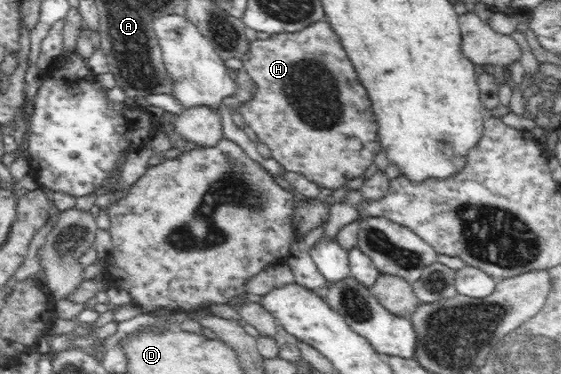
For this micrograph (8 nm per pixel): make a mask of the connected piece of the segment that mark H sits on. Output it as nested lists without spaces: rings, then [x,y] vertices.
[[[327,21],[313,23],[296,33],[273,34],[265,40],[257,39],[250,43],[241,59],[242,67],[257,85],[257,91],[238,111],[259,141],[269,147],[271,157],[283,166],[283,170],[303,175],[315,185],[332,190],[344,187],[350,179],[363,175],[376,153],[382,150],[375,112],[353,63]]]

